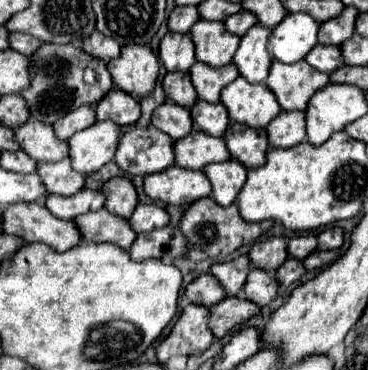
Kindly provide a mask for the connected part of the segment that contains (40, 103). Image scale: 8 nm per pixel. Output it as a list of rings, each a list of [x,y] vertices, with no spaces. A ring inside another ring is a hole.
[[[43,42],[33,52],[29,78],[31,78],[31,86],[25,88],[25,92],[21,92],[21,96],[25,98],[25,102],[29,106],[31,120],[39,120],[43,124],[53,124],[57,118],[61,118],[67,112],[73,112],[79,106],[97,104],[113,88],[105,62],[89,56],[87,52],[81,52],[81,48],[75,48],[73,44]],[[89,62],[93,64],[93,70],[97,74],[95,84],[87,84],[83,80],[83,72],[85,72],[85,68],[89,68]]]

